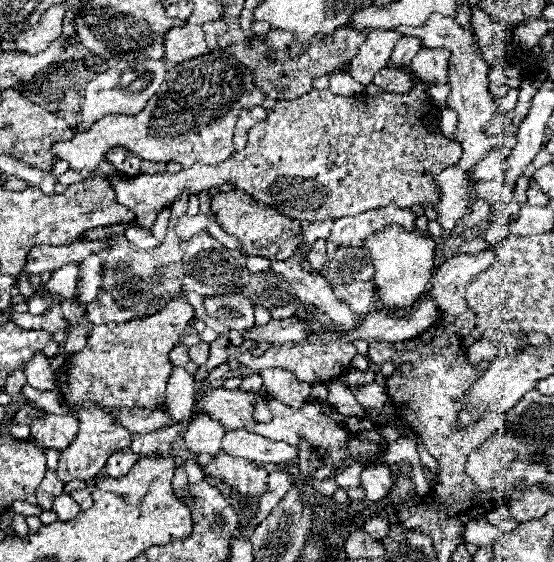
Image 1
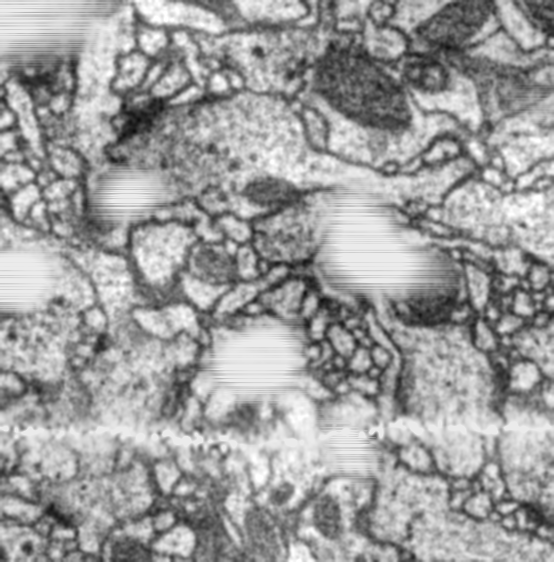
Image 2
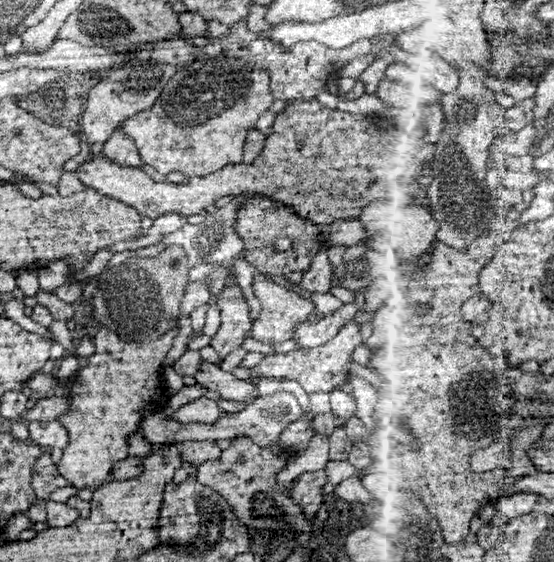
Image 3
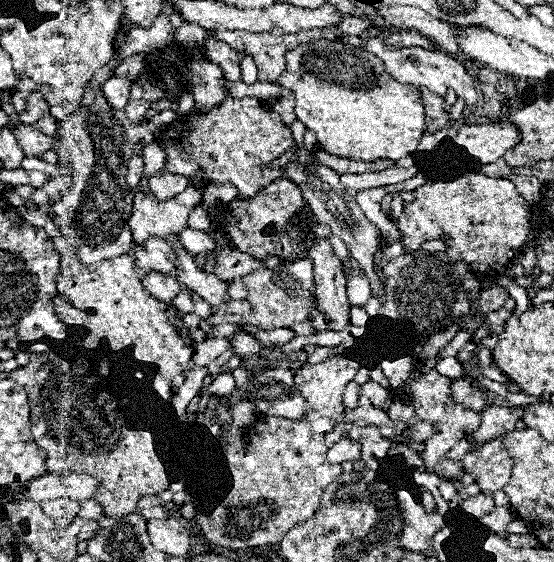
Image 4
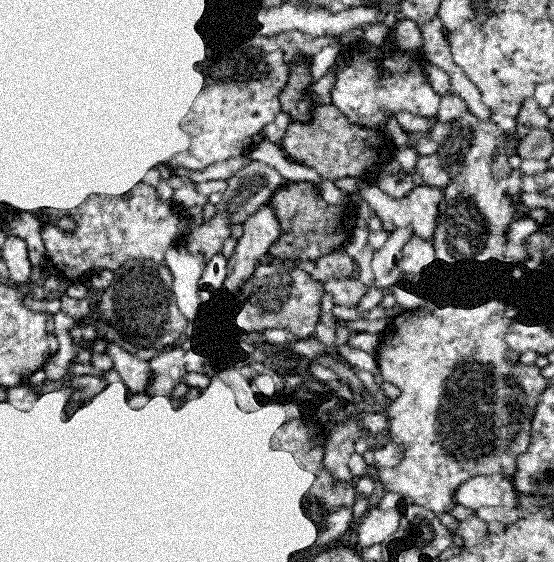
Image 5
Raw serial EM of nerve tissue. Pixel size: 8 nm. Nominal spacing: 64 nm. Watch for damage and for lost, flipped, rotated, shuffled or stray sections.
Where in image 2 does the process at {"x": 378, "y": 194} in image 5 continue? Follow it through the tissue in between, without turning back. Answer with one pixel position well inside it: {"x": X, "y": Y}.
{"x": 159, "y": 249}

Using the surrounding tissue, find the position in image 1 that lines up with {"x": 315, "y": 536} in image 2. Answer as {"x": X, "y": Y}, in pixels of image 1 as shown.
{"x": 226, "y": 536}

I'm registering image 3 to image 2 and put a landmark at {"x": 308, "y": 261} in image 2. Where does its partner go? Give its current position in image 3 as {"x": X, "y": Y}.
{"x": 256, "y": 269}

